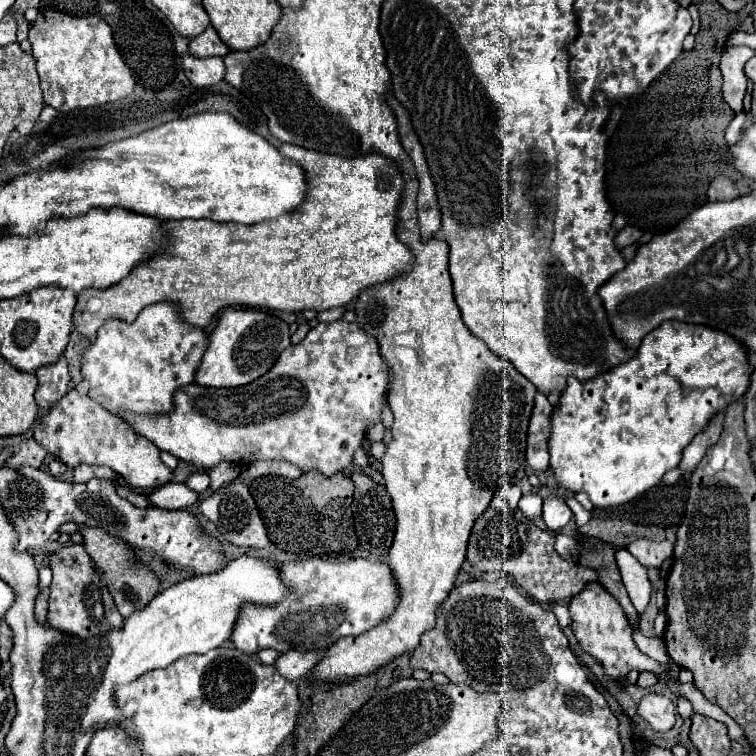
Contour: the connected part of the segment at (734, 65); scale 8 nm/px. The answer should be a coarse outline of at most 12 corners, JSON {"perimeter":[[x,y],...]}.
{"perimeter":[[747,46],[721,56],[723,100],[739,114],[747,92]]}

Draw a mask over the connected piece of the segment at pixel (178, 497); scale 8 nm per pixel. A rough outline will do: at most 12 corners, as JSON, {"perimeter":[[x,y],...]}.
{"perimeter":[[165,484],[151,502],[165,510],[185,510],[197,494],[185,484]]}

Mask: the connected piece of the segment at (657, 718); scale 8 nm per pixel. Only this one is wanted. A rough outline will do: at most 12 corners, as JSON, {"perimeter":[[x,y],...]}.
{"perimeter":[[647,694],[637,714],[655,730],[675,724],[675,704],[667,694]]}

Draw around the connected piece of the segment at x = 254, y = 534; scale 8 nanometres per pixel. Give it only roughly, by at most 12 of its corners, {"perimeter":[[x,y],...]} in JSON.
{"perimeter":[[241,478],[201,502],[221,536],[243,548],[269,544]]}

